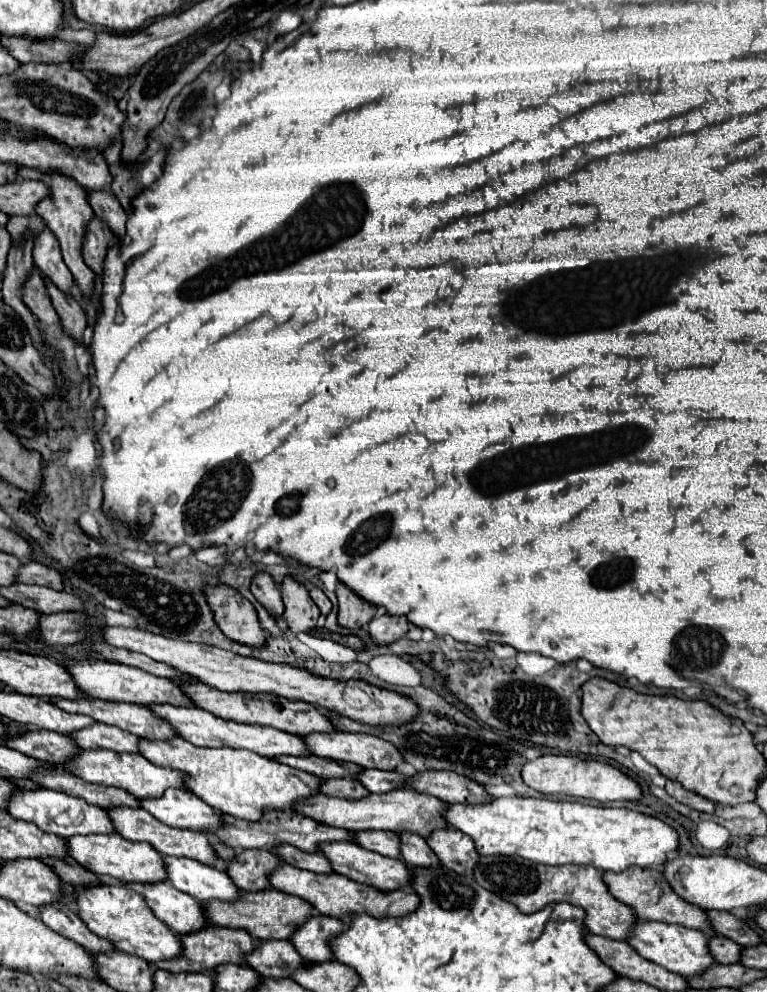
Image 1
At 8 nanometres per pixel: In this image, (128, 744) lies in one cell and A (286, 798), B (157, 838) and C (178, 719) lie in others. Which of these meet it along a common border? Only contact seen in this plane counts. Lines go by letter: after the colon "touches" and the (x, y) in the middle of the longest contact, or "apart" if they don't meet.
A: touches (138, 746)
B: apart
C: apart

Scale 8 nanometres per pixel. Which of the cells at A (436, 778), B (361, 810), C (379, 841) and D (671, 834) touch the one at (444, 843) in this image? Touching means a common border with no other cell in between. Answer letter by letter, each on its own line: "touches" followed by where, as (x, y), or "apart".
A: apart
B: touches (437, 829)
C: apart
D: touches (469, 836)

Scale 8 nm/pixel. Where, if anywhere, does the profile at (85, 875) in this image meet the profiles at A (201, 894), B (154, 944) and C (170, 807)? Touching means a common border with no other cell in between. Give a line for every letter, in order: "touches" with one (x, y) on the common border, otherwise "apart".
A: apart
B: touches (93, 885)
C: apart

